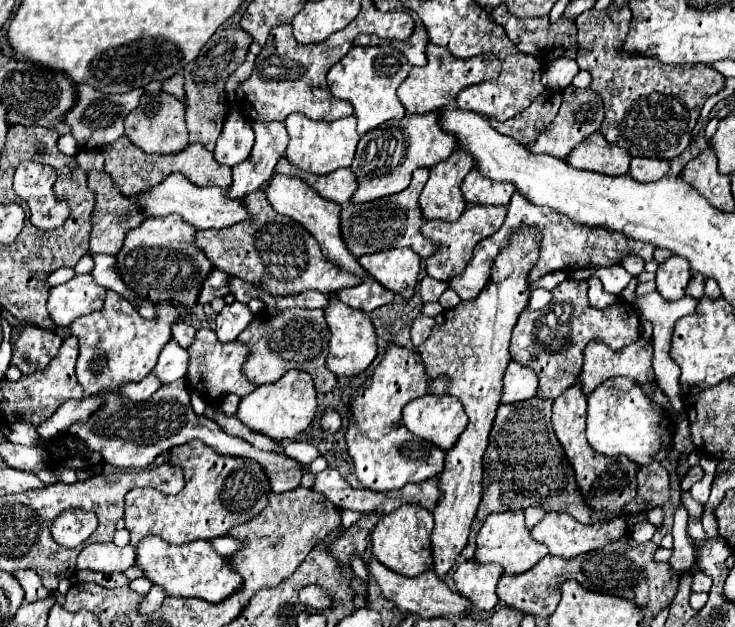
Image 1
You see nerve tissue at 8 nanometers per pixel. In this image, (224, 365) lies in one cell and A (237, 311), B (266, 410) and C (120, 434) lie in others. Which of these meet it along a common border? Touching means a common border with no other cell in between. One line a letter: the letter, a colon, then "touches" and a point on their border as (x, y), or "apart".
A: touches (222, 341)
B: touches (249, 392)
C: touches (188, 383)

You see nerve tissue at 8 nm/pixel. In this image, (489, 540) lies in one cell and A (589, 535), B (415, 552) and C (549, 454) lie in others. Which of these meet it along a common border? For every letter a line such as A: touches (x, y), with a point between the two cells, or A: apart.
A: touches (539, 541)
B: apart
C: touches (485, 520)

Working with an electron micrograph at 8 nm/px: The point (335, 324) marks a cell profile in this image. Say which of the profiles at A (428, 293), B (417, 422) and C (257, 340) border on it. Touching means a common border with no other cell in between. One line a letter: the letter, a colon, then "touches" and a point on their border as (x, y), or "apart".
A: apart
B: apart
C: touches (328, 345)

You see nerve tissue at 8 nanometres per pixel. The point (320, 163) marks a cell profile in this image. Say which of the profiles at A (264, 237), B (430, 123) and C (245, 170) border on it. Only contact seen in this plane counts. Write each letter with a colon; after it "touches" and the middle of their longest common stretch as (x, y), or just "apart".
A: apart
B: touches (355, 150)
C: touches (288, 138)

